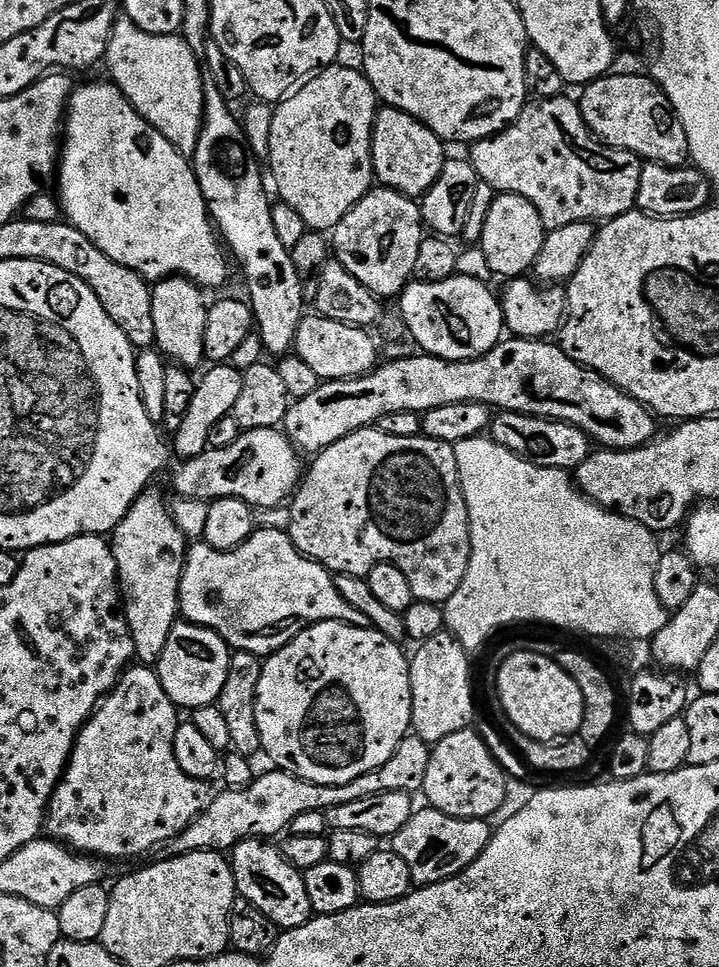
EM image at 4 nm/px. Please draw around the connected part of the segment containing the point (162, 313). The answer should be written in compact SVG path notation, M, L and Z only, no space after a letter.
M168 276L152 288L155 347L169 361L189 370L196 370L196 367L206 360L204 343L210 304L209 301L204 301L203 295L205 296L205 293L200 285L194 280L187 280L184 276Z

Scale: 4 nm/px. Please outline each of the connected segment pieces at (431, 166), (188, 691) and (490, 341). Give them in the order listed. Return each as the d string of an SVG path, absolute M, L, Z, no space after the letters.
M381 107L376 113L376 125L372 127L372 174L383 187L393 188L404 196L423 198L438 182L438 174L442 174L442 166L446 159L445 141L434 134L419 120L397 108Z
M177 622L172 625L170 638L166 638L166 647L162 649L162 654L156 659L154 667L162 682L162 690L166 690L166 694L171 698L177 709L195 710L216 704L219 701L222 686L226 686L226 674L230 670L231 657L232 652L228 643L214 630L203 628L197 624Z
M454 275L442 282L409 283L402 293L402 319L407 335L421 353L443 360L473 360L484 356L505 335L504 309L487 283Z

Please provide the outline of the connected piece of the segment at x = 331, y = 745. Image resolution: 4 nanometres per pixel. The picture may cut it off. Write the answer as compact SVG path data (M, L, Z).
M324 620L321 624L312 624L302 630L284 648L272 653L263 661L262 678L258 678L258 694L256 695L256 717L258 718L258 734L263 755L273 760L277 769L291 772L311 784L322 786L339 786L354 782L354 778L362 778L362 774L370 774L378 770L396 753L398 746L409 735L412 726L412 695L410 694L410 663L409 657L404 656L397 641L386 638L386 634L377 632L369 626L359 628L353 624L344 624L341 620Z

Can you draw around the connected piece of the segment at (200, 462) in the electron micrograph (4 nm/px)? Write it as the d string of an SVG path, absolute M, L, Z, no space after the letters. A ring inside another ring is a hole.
M279 429L243 431L228 447L211 448L201 455L181 461L181 465L174 472L173 491L179 496L209 502L222 497L238 497L255 509L281 507L299 487L302 478L302 464L300 468L299 458L301 459L296 446Z

